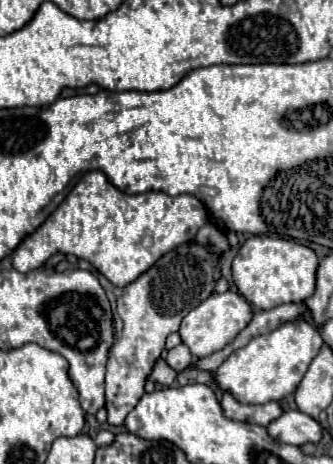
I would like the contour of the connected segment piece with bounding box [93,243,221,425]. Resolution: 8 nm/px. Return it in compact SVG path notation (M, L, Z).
M185 243L163 255L159 265L161 273L143 273L123 289L111 285L101 273L93 273L107 289L115 313L115 343L109 351L105 375L105 407L109 425L123 425L127 413L133 411L145 395L145 381L165 347L167 335L179 329L181 319L189 309L193 309L193 305L213 293L215 281L221 277L219 257L197 243Z

